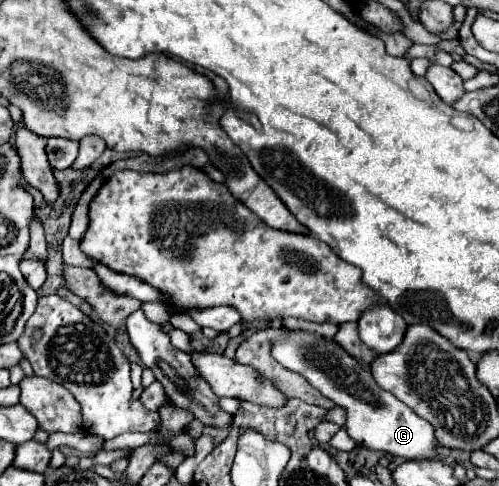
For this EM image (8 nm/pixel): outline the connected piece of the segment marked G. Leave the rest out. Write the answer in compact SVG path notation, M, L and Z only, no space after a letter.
M292 331L286 341L274 343L272 355L280 365L302 373L318 391L322 391L326 397L346 409L346 431L358 445L384 451L392 457L402 457L406 461L442 461L436 451L440 449L440 445L434 437L432 425L418 417L392 393L380 389L370 373L358 369L358 361L354 361L332 339Z

